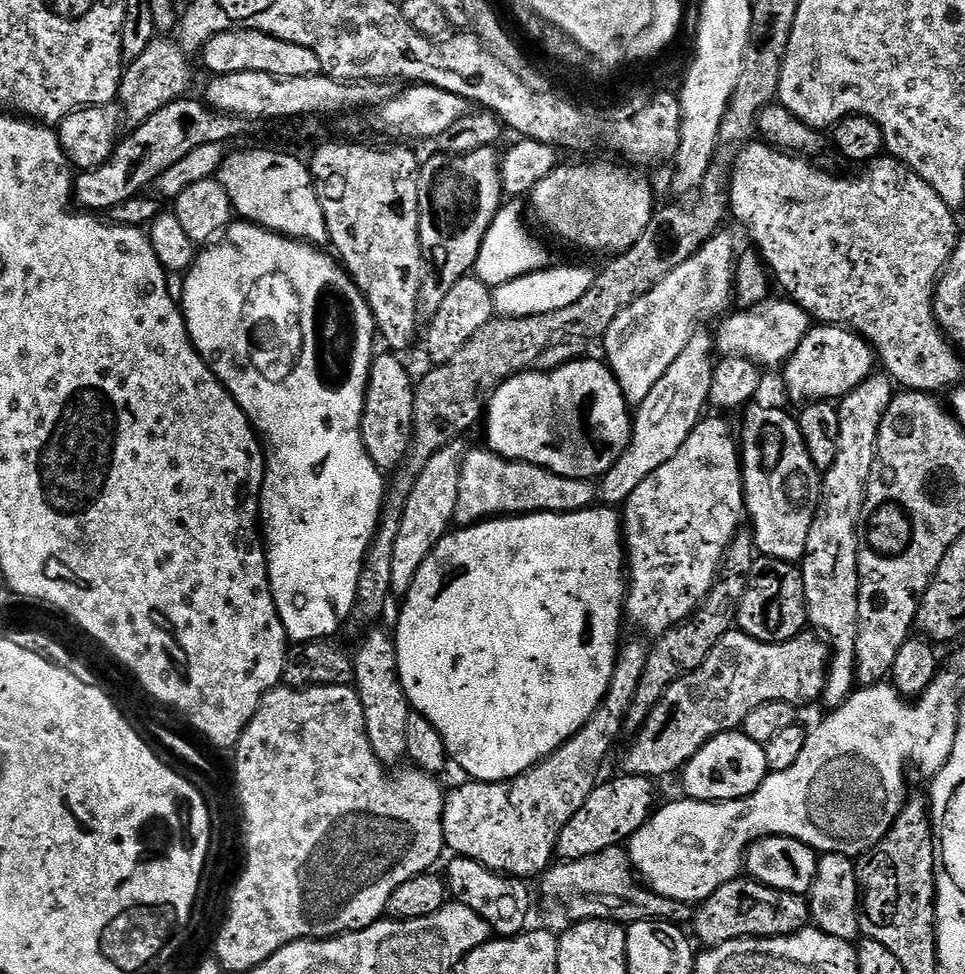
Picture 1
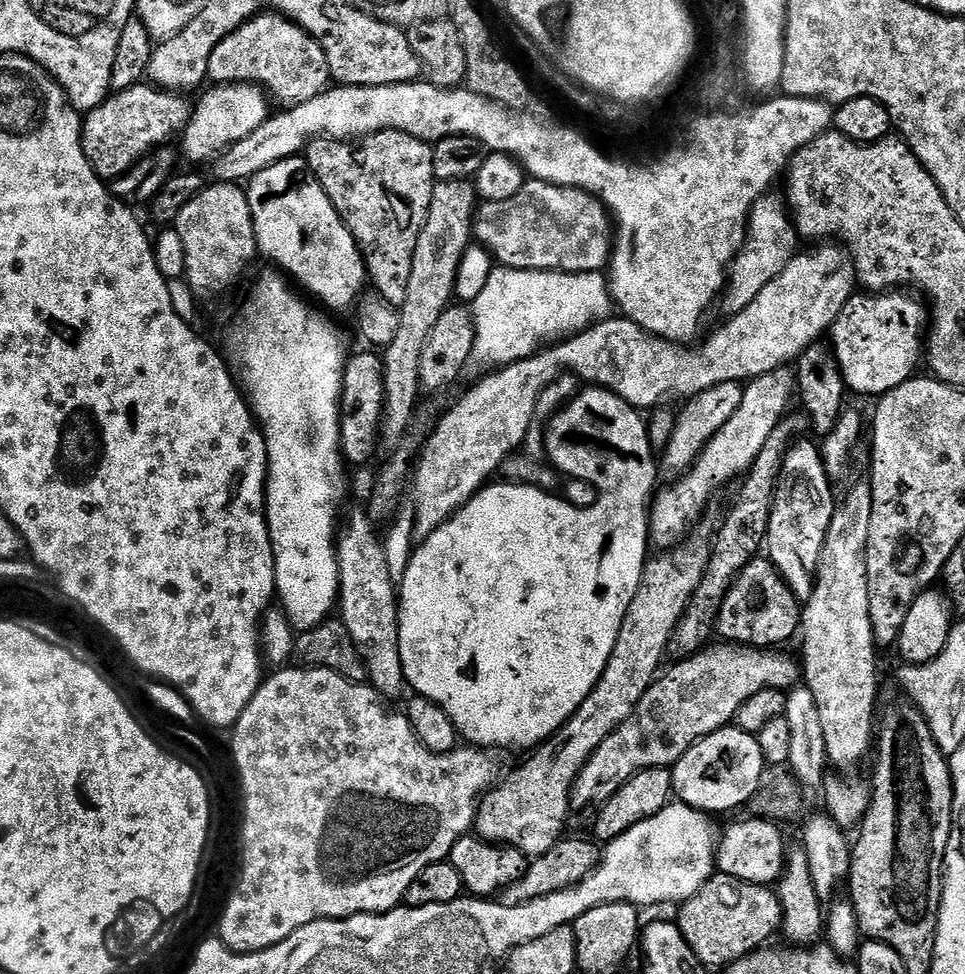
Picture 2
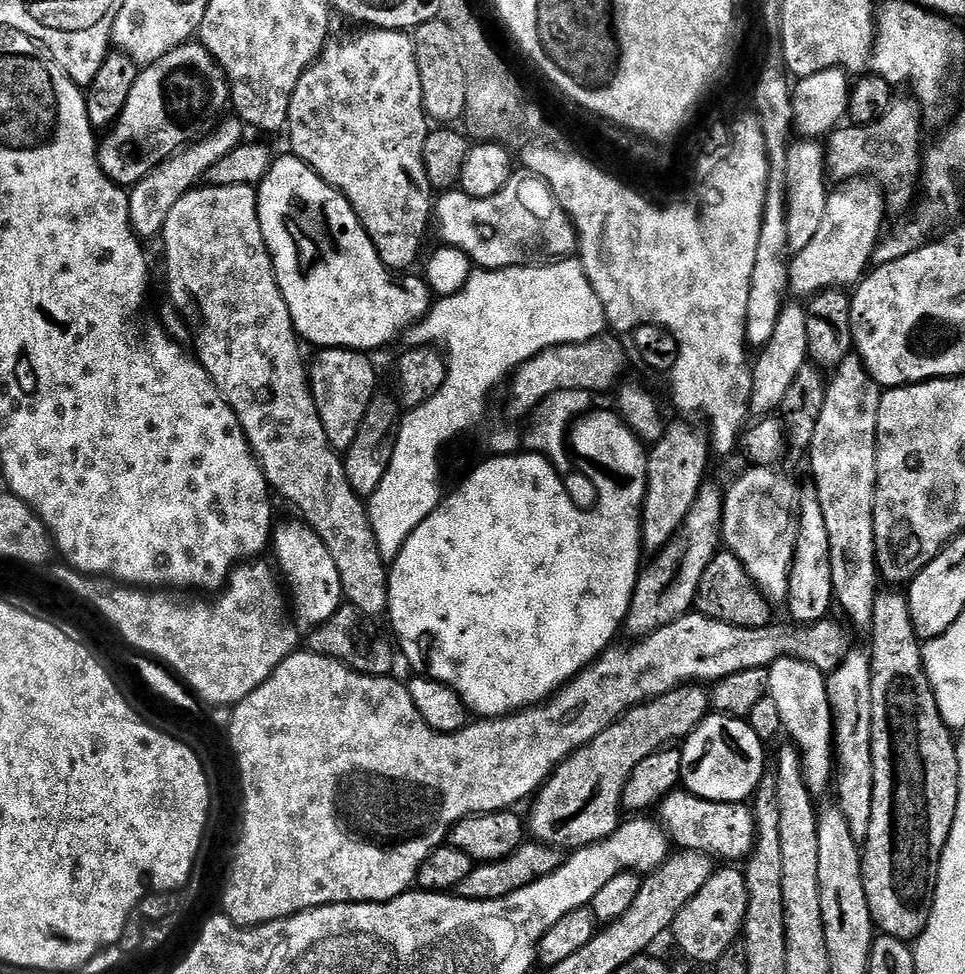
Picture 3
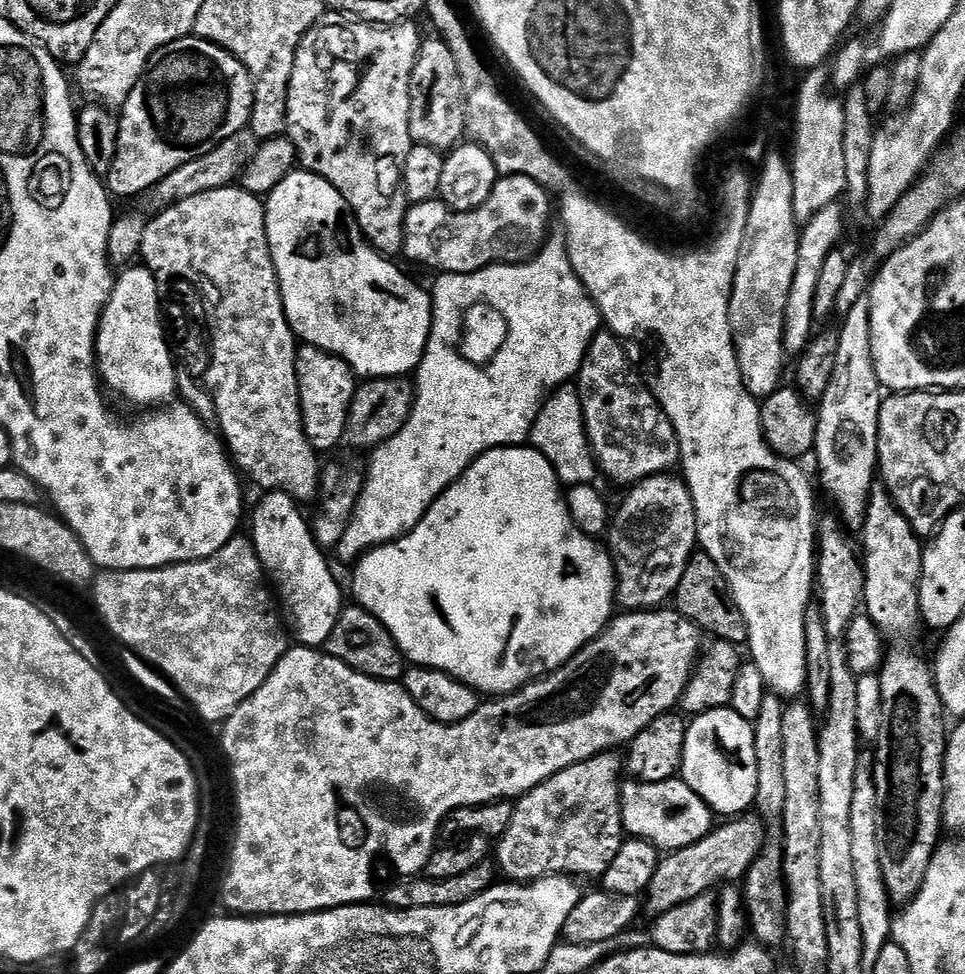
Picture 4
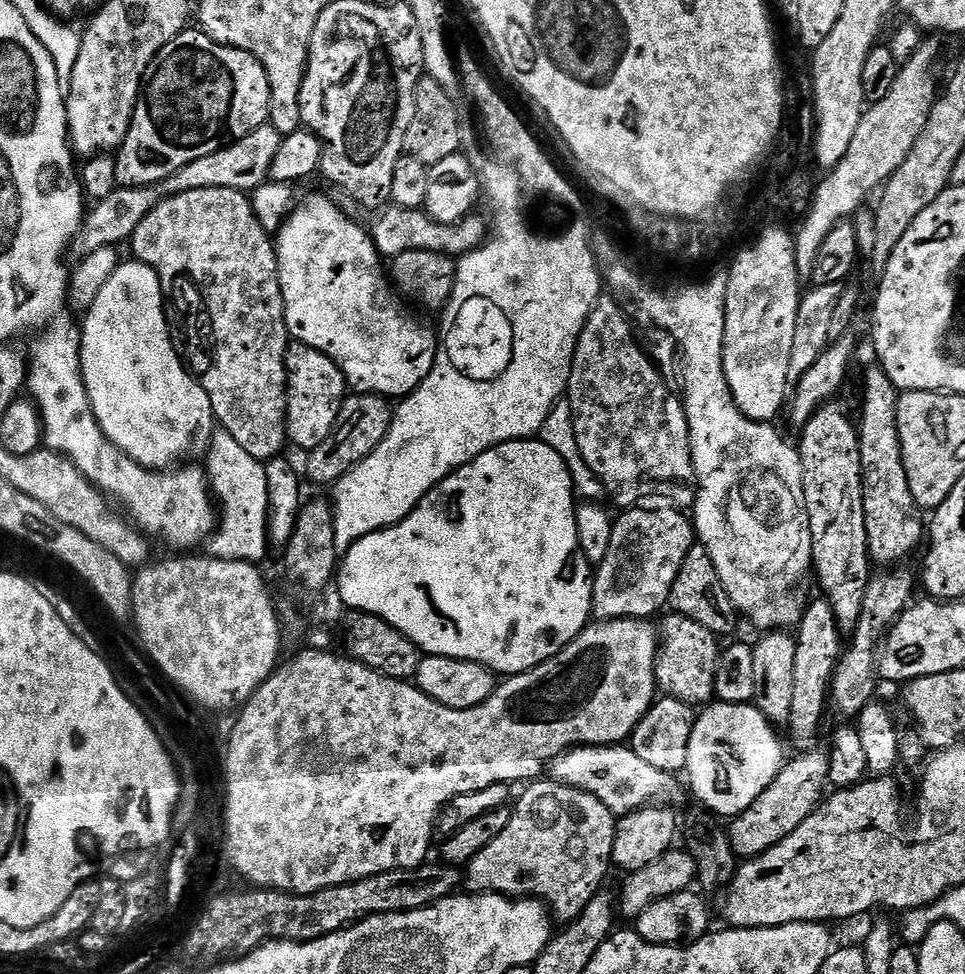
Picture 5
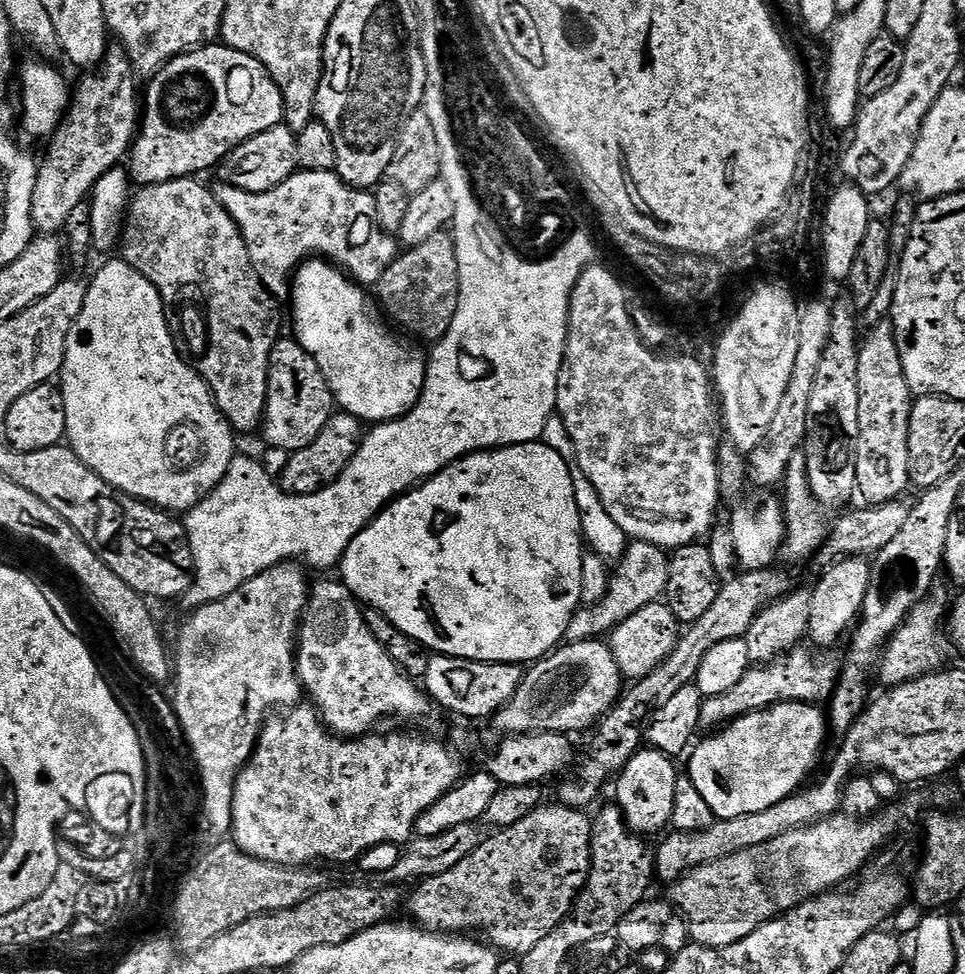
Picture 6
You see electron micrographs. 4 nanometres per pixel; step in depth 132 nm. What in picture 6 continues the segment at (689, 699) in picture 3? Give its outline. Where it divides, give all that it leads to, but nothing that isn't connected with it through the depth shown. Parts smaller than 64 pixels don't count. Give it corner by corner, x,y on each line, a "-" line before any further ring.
548,802
534,809
530,814
526,814
526,818
522,818
522,822
514,822
514,826
493,831
478,846
478,850
474,850
474,854
462,858
462,862
458,862
458,866
454,866
446,873
438,874
437,877
421,879
415,885
417,888
413,890
412,897
409,900
407,897
406,900
406,908
412,911
411,919
419,927
441,934
480,934
476,932
484,931
483,939
491,947
504,954
523,954
534,950
534,946
538,946
538,942
542,942
542,938
546,938
546,934
550,934
550,930
554,930
554,926
558,926
566,919
572,908
572,903
576,900
576,895
580,893
588,880
588,871
592,865
592,820
588,815
587,811
579,808
568,808
559,802
553,802
553,804

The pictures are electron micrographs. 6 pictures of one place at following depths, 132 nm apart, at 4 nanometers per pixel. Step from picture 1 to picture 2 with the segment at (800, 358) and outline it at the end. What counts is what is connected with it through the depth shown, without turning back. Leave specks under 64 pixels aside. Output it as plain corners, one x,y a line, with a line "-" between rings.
904,290
853,295
842,314
838,314
832,323
830,348
849,393
879,398
917,375
916,367
922,364
922,329
926,324
926,308
908,295
912,294

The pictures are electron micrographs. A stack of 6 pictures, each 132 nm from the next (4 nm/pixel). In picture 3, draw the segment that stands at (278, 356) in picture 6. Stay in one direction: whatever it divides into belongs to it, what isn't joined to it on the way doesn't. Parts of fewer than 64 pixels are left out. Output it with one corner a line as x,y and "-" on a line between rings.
325,348
315,353
316,361
310,364
310,389
312,398
316,403
316,409
321,422
328,435
328,440
337,453
347,452
348,447
354,442
354,438
360,429
360,423
368,413
368,407
373,402
376,392
376,368
371,364
369,357
363,352
352,352
348,348

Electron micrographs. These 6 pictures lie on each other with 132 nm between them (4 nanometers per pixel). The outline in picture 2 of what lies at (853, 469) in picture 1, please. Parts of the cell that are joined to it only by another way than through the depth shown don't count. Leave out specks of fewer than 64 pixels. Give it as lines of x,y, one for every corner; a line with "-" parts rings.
867,483
856,484
844,496
844,501
835,505
830,526
826,530
826,542
822,546
820,561
816,567
816,584
812,587
810,598
803,605
800,613
800,632
804,636
804,660
802,656
802,680
808,688
810,694
814,694
815,705
818,706
819,721
822,722
823,737
826,742
827,763
834,769
841,768
848,772
851,768
856,768
860,764
860,759
864,755
869,755
870,747
874,742
874,729
878,724
878,704
876,708
876,695
880,688
876,685
876,651
878,645
874,638
872,623
870,622
870,590
868,589
868,539
870,538
870,514
872,513
872,489

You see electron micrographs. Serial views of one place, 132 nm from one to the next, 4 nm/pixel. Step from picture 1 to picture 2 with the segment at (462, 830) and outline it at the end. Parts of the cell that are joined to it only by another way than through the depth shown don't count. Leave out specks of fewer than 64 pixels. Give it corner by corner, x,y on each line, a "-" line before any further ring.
699,528
695,529
696,536
694,532
676,547
656,554
660,556
653,555
645,563
638,594
634,594
634,602
630,602
630,610
626,610
622,630
618,630
618,642
614,642
614,654
610,654
610,662
606,662
606,670
602,670
602,678
598,678
586,702
582,702
582,706
578,706
576,713
552,737
545,740
529,755
532,757
521,768
514,769
505,780
503,777
480,797
476,805
474,832
481,840
489,840
491,844
507,844
510,848
517,848
524,856
535,858
546,854
546,850
553,848
565,835
564,822
570,818
568,811
570,794
582,766
591,758
594,750
598,750
598,746
602,746
602,742
606,742
606,738
610,738
610,734
614,734
614,730
618,730
618,726
622,726
622,722
626,722
626,718
634,714
646,690
656,683
658,673
661,671
660,663
664,660
664,652
666,656
672,643
674,630
682,614
688,609
692,595
696,593
696,587
712,553
710,532
708,534
706,529

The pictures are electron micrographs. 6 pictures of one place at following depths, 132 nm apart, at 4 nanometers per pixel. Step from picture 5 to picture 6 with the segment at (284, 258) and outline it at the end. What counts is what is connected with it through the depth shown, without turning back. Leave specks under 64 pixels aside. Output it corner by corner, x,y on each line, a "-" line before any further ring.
309,258
296,269
292,277
292,290
290,293
290,305
292,304
292,324
296,327
294,338
297,340
307,352
314,358
314,362
318,362
318,366
322,370
322,374
326,378
326,382
332,388
332,399
343,411
348,412
350,415
355,416
361,422
383,422
385,420
396,420
400,416
405,416
417,402
420,400
420,395
424,389
424,379
428,373
428,361
425,353
420,353
418,349
412,344
407,344
403,340
403,335
395,336
386,325
380,321
382,317
381,309
378,307
375,299
368,300
368,296
361,285
353,282
337,265
323,259
323,258

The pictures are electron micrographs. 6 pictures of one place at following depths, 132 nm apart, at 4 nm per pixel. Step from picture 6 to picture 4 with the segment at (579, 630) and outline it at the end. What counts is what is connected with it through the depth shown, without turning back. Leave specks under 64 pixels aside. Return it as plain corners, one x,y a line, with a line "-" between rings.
654,475
633,485
609,527
608,551
616,570
616,600
627,611
652,610
669,601
697,549
692,492
681,477
675,476

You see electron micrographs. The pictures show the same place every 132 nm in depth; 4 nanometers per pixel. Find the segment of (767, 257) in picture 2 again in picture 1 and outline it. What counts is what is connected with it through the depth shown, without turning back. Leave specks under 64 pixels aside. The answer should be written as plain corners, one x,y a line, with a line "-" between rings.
721,230
711,236
689,260
682,262
678,270
666,274
666,278
662,278
662,282
658,282
658,286
654,286
650,294
642,294
638,302
630,302
630,306
626,306
626,310
622,310
618,318
614,318
610,330
606,330
602,338
602,345
604,344
604,352
608,355
606,363
620,383
629,405
637,406
646,401
650,390
666,374
666,370
674,365
674,360
682,354
686,344
696,336
703,320
708,320
711,316
723,317
733,307
731,304
734,304
734,273
737,263
736,240
727,230

